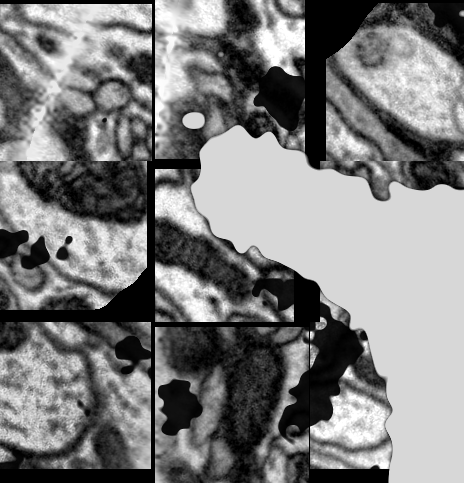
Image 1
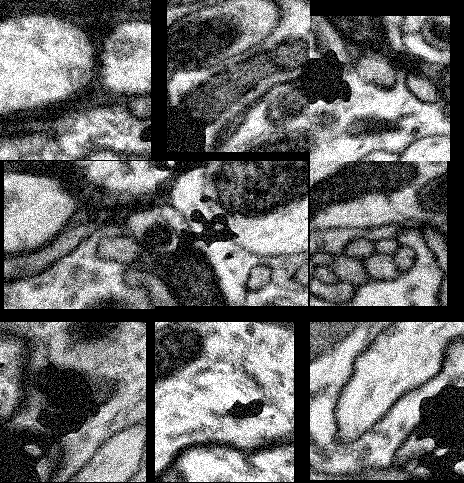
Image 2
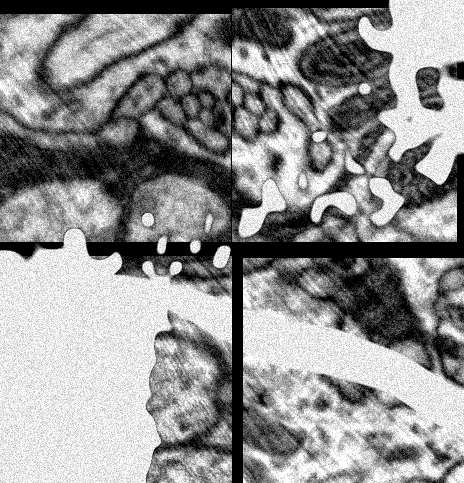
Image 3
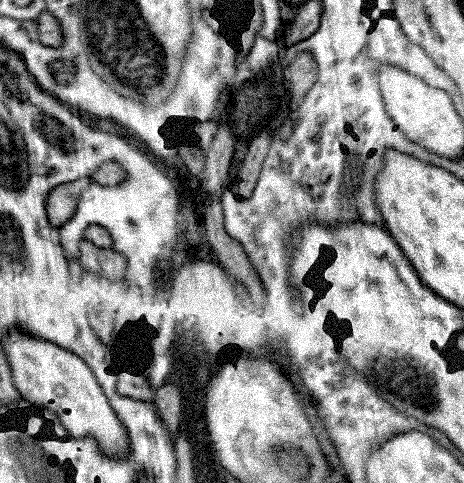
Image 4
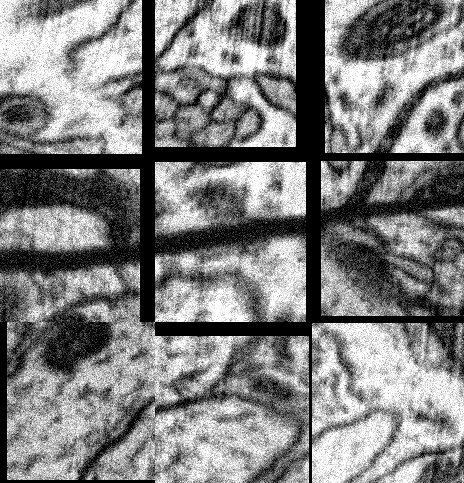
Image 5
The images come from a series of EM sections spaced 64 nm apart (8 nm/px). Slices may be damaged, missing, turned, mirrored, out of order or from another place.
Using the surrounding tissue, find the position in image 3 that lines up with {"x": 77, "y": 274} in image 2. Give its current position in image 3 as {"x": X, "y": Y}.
{"x": 251, "y": 293}

